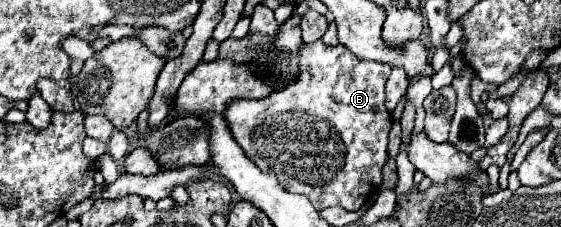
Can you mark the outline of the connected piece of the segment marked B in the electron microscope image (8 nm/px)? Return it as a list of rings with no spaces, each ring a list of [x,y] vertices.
[[[321,40],[301,46],[301,74],[299,78],[263,100],[233,100],[223,112],[235,142],[265,174],[277,174],[279,184],[287,192],[303,194],[317,210],[327,206],[341,206],[345,210],[359,210],[381,186],[383,166],[387,162],[387,136],[391,130],[391,112],[385,108],[385,82],[391,74],[389,64],[373,60],[359,60],[351,56],[343,44],[325,46]]]

